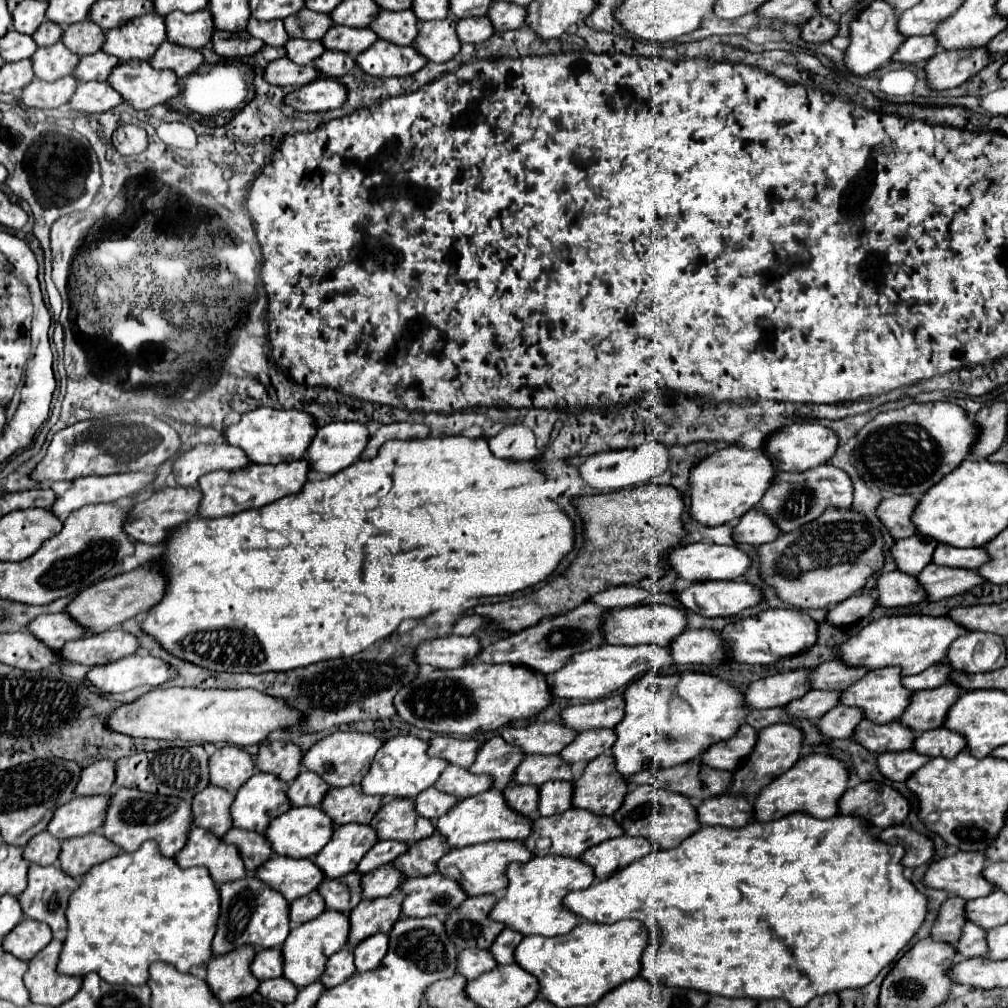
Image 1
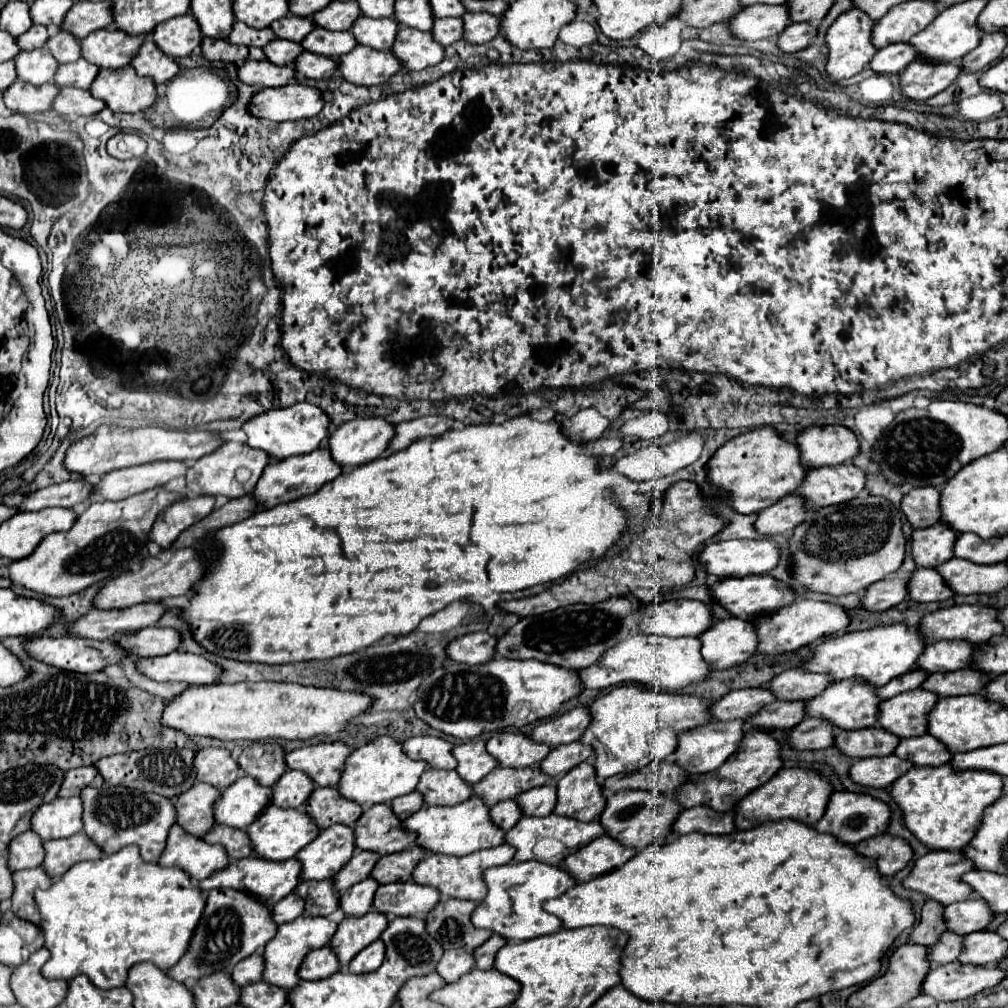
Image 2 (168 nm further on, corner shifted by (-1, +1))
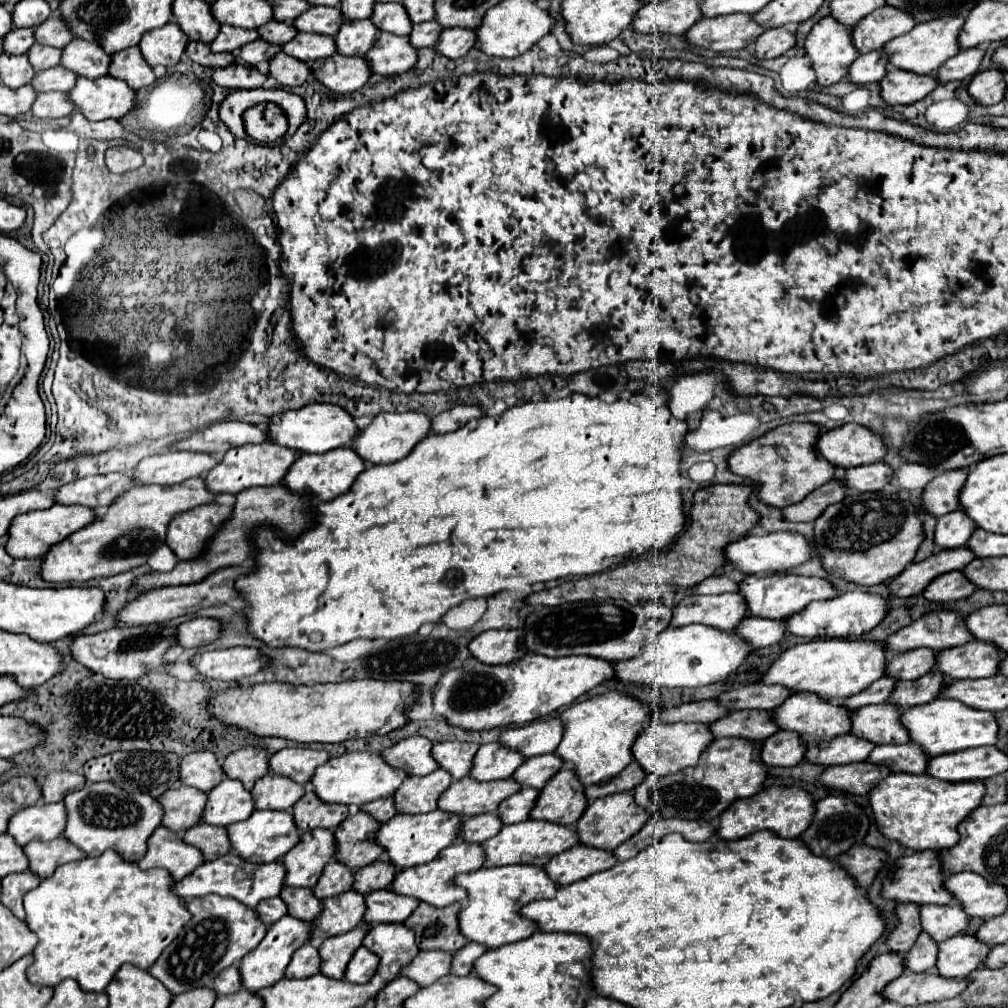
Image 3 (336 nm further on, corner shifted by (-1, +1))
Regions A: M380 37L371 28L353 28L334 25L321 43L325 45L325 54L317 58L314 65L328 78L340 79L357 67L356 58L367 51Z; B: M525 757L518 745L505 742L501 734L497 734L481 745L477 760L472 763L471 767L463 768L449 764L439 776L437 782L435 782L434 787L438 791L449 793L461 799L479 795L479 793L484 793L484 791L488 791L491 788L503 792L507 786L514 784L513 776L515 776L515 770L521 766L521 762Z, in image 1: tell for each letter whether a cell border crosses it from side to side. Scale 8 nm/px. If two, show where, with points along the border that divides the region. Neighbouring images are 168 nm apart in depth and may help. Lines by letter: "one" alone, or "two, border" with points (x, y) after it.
A: two, border (326, 50), (345, 50), (355, 58)
B: two, border (467, 768), (472, 772), (490, 774), (493, 780), (493, 787)

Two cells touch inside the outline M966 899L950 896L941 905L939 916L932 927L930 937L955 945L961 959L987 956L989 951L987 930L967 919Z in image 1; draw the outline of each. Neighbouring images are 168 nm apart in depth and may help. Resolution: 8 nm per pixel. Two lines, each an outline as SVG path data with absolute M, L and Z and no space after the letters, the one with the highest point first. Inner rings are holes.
M950 896L941 905L939 916L932 927L930 937L935 940L945 941L955 945L961 940L963 926L968 921L965 905L966 899L958 896Z
M968 920L963 926L961 940L955 944L955 948L961 959L982 957L981 955L987 956L989 951L987 930L975 926L975 923Z

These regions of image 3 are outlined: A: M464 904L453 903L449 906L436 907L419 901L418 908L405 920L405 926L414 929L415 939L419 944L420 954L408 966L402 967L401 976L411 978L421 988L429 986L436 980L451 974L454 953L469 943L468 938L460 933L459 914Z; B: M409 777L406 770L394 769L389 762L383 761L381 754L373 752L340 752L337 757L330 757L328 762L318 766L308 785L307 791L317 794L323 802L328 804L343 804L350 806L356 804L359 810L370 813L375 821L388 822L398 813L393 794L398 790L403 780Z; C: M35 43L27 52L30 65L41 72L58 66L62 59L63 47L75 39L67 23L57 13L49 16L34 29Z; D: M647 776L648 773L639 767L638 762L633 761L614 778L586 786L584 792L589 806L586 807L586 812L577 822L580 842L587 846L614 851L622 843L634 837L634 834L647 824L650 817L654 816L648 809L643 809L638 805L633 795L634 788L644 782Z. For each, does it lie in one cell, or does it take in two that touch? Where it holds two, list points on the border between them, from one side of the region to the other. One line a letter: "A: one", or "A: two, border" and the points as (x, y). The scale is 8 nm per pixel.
A: two, border (421, 951), (425, 949), (441, 949), (444, 952), (453, 953)
B: two, border (392, 797), (381, 797), (358, 806)
C: two, border (35, 43), (52, 45), (55, 48), (62, 49)
D: two, border (632, 791), (625, 790), (611, 793), (597, 797), (589, 803)

